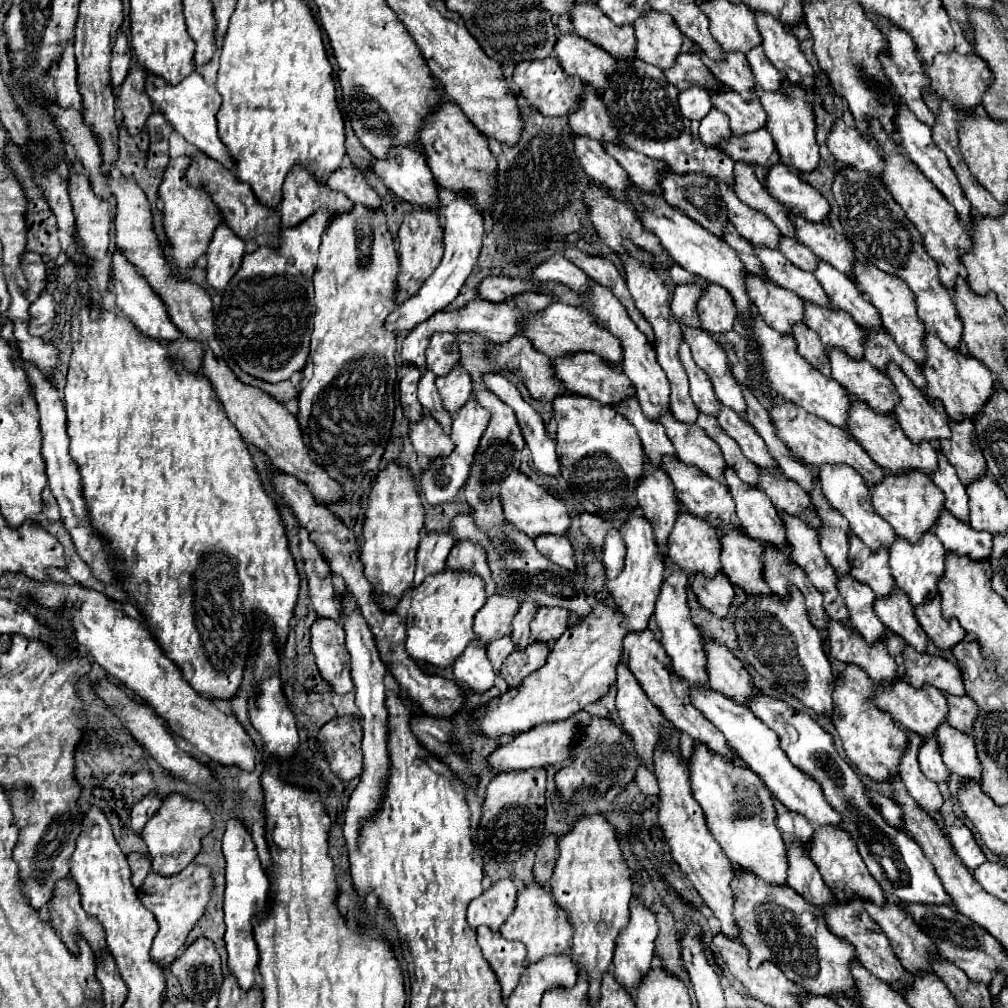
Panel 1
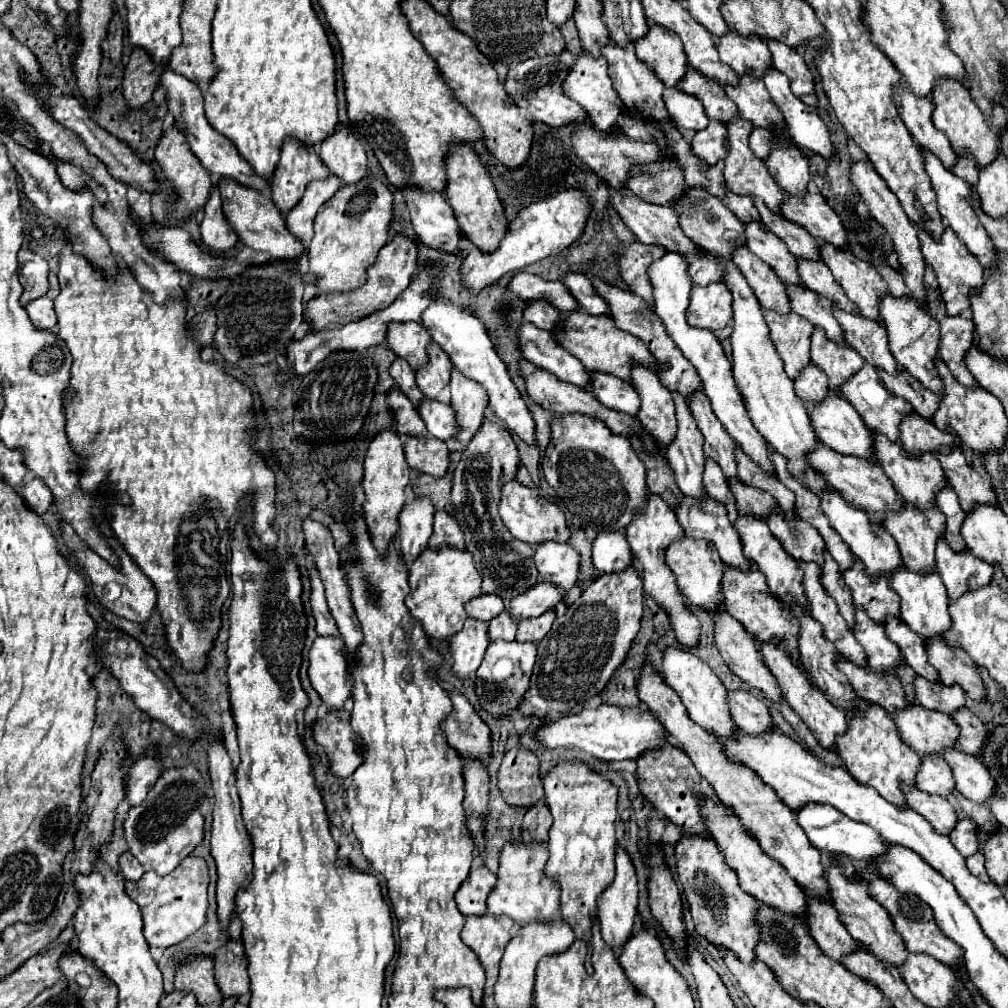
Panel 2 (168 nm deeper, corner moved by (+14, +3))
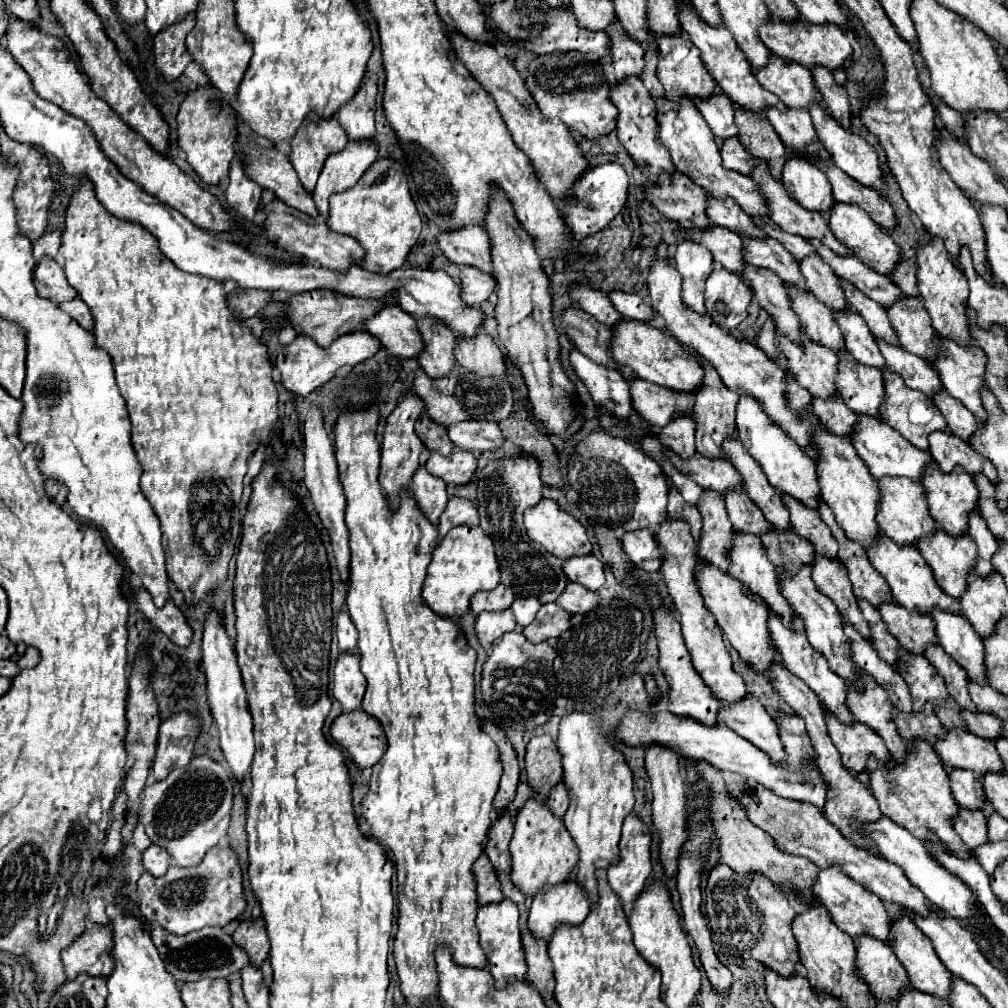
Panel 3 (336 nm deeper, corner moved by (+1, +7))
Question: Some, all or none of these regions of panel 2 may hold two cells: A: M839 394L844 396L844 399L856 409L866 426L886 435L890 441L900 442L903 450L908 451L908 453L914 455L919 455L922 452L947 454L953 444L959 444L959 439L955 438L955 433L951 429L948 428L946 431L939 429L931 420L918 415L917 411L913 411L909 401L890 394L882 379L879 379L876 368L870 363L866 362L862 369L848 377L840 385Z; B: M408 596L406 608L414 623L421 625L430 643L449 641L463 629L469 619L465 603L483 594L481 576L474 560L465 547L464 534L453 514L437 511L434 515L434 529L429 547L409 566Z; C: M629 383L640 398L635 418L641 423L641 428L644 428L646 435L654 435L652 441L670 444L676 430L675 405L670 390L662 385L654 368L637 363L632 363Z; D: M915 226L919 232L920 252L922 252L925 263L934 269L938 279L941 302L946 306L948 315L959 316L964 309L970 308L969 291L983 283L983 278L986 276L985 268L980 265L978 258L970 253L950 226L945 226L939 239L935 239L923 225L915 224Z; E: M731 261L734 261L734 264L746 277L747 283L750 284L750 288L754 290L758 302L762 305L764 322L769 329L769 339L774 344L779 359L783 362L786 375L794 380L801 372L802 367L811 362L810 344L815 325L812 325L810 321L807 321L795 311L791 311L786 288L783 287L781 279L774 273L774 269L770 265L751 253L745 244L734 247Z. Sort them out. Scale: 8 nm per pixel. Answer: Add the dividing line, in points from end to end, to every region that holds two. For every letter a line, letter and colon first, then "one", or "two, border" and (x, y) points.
A: two, border (912, 411), (907, 411), (898, 420), (899, 441)
B: two, border (429, 546), (438, 549), (442, 545), (451, 545), (456, 549), (465, 550)
C: one
D: one
E: two, border (764, 311), (766, 309), (779, 312), (790, 311)

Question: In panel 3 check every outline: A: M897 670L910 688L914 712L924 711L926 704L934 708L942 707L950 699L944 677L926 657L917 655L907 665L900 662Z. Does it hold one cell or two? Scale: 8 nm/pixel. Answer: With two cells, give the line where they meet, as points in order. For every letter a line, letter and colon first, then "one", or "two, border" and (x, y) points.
A: one

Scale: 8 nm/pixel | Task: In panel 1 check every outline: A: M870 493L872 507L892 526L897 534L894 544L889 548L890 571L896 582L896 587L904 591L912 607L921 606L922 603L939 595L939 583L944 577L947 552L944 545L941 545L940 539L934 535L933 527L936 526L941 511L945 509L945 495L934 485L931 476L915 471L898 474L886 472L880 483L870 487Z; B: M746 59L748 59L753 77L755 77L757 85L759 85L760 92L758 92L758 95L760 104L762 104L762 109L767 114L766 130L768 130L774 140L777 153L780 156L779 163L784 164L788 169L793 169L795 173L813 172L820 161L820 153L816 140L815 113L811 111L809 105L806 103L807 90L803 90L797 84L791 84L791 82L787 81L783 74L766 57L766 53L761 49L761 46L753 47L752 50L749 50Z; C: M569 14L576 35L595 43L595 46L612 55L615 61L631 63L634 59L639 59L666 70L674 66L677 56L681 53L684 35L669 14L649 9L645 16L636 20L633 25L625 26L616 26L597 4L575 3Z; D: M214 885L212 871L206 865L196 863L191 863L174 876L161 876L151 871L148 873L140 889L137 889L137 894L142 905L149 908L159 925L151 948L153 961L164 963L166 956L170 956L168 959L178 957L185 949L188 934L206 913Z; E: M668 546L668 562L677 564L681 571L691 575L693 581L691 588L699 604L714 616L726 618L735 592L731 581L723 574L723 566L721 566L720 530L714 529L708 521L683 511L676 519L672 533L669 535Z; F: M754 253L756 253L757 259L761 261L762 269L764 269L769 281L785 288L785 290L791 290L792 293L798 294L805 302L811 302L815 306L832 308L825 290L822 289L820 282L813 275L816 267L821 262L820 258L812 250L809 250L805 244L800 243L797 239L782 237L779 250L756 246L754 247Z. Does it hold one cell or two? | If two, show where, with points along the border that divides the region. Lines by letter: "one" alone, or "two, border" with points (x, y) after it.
A: two, border (932, 532), (927, 531), (914, 544), (903, 537), (897, 537)
B: two, border (786, 80), (782, 86), (783, 92), (780, 90), (760, 91)
C: two, border (633, 25), (636, 42), (637, 58)
D: one
E: two, border (722, 573), (720, 572), (714, 577), (706, 577), (700, 573), (691, 575)
F: two, border (778, 251), (801, 269), (812, 273)

